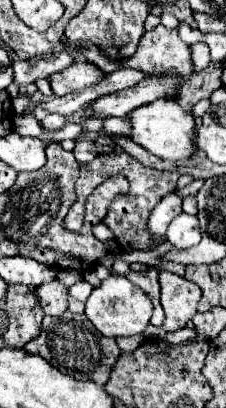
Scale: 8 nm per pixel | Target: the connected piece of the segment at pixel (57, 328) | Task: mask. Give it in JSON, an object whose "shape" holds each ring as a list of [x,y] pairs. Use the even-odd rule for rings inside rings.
{"shape":[[[69,298],[69,308],[61,316],[45,316],[41,334],[33,338],[29,344],[25,344],[25,350],[31,354],[43,356],[47,362],[57,366],[63,374],[73,376],[75,380],[91,380],[99,386],[103,386],[109,380],[111,368],[115,360],[119,358],[121,350],[113,338],[101,336],[97,328],[93,328],[91,320],[85,316],[83,302]]]}

